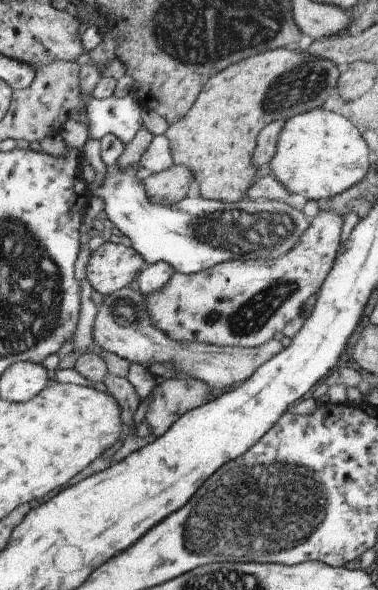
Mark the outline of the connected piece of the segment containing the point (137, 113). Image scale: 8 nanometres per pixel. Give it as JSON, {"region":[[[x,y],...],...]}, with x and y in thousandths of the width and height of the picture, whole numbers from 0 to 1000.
{"region":[[[333,161],[325,171],[270,173],[257,163],[238,168],[228,185],[259,237],[272,229],[302,225],[331,242],[347,242],[357,229],[378,219],[381,180],[354,163]]]}

